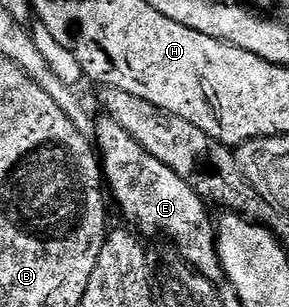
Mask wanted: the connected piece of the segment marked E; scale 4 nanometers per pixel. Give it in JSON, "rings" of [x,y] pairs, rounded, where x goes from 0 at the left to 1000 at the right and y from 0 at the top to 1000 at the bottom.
{"rings":[[[349,375],[332,384],[329,485],[343,502],[360,599],[370,606],[384,642],[384,625],[391,625],[391,642],[405,651],[405,668],[419,678],[422,700],[450,720],[443,730],[450,736],[478,733],[478,739],[460,739],[484,749],[491,762],[498,762],[495,756],[574,759],[602,785],[588,788],[609,801],[651,863],[668,866],[685,889],[699,889],[720,915],[740,922],[775,919],[779,886],[765,866],[758,831],[751,827],[744,720],[734,704],[723,710],[727,671],[713,651],[696,645],[606,557],[592,557],[592,547],[578,544],[574,534],[550,528],[536,518],[536,508],[516,502],[509,489],[498,489],[398,388],[377,378]]]}

